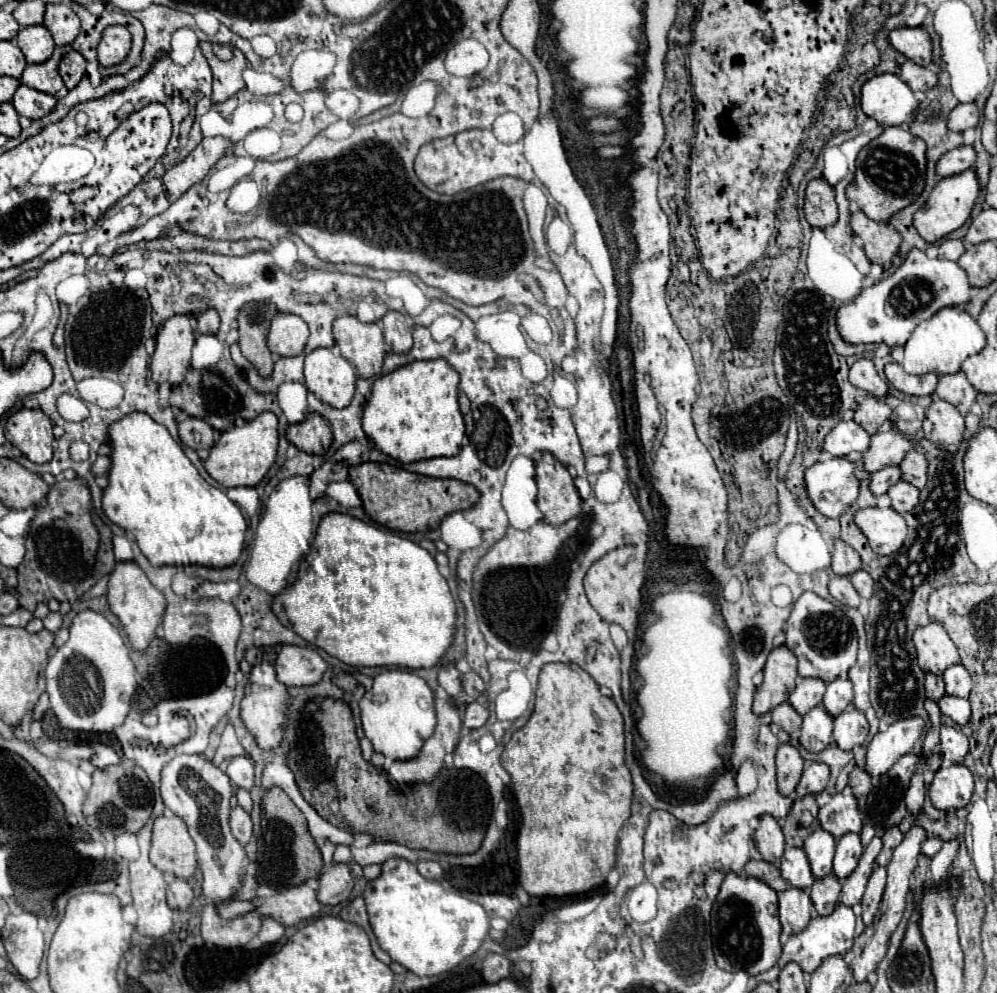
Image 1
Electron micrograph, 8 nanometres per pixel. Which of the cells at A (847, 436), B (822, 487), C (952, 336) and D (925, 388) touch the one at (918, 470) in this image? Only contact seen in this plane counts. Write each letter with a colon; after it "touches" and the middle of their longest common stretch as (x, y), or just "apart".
A: apart
B: apart
C: apart
D: apart

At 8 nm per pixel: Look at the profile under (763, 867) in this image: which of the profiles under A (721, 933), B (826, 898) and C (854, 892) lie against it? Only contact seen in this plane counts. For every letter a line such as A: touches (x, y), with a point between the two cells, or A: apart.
A: touches (762, 881)
B: apart
C: apart

